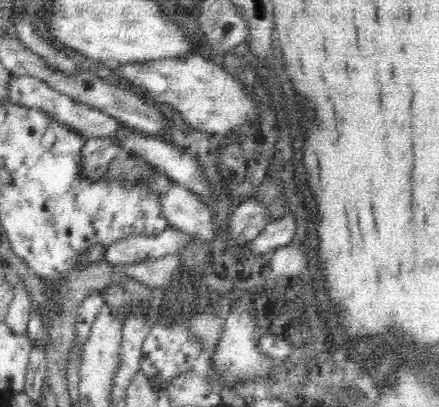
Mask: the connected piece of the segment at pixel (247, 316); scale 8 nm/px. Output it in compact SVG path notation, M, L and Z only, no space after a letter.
M236 302L236 306L230 306L224 312L223 328L218 333L220 339L214 350L212 363L214 368L220 370L220 374L235 388L235 391L239 382L249 379L257 383L264 382L273 368L276 368L278 363L282 363L270 360L270 357L258 348L257 340L264 331L256 322L253 311L248 311L244 302Z

